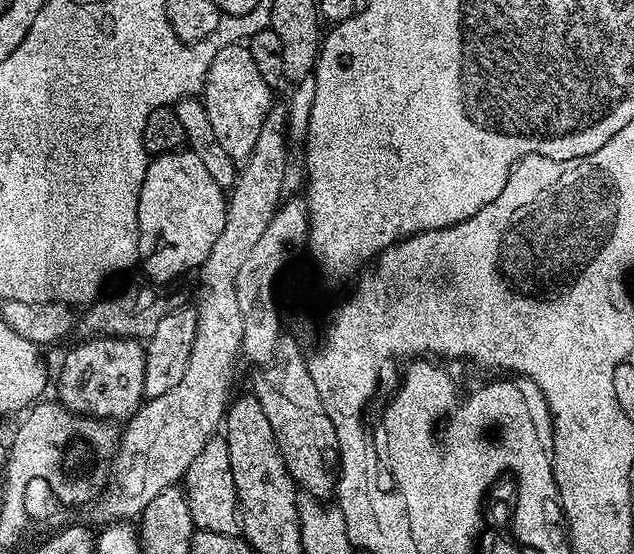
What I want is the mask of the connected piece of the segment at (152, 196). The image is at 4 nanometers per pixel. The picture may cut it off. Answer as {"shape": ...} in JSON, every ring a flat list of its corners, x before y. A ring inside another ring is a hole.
{"shape":[[188,148,151,157,146,163,146,175,138,201,138,262,143,272,154,282,170,282,185,270,197,271,208,252,212,252,212,244,216,244,220,232,224,232,227,201,224,187,212,180,200,156]]}

